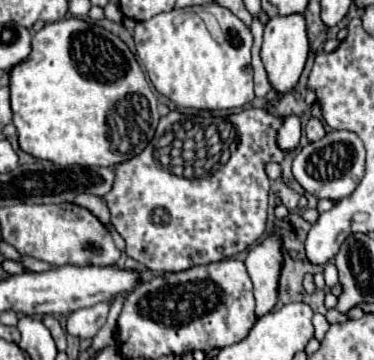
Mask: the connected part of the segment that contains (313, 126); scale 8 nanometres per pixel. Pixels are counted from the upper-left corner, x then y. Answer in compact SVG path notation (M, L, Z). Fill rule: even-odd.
M308 118L308 122L306 122L308 142L318 142L318 138L324 138L324 134L326 134L326 130L324 130L322 122L316 118Z

